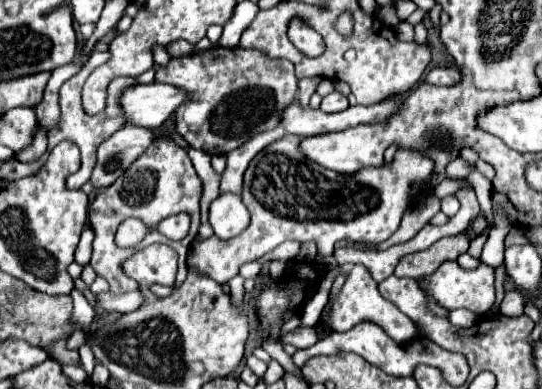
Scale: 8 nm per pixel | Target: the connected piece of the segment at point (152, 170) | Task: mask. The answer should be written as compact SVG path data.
M159 136L157 142L153 142L153 146L149 146L149 150L137 158L137 162L133 162L133 166L129 166L129 170L125 170L125 174L121 178L117 178L117 182L109 188L103 188L97 198L93 200L91 208L89 208L89 222L93 226L93 232L95 232L95 240L93 240L93 256L91 256L91 266L93 270L103 276L109 284L111 284L111 292L113 294L125 294L125 292L131 292L131 290L137 290L139 284L135 280L131 280L123 270L121 270L121 264L131 258L133 254L125 254L125 250L117 248L115 244L115 232L117 232L117 226L129 218L129 216L135 216L135 218L141 218L147 226L157 226L163 218L167 216L173 216L173 214L179 214L179 212L187 212L191 214L191 232L187 238L183 238L181 242L173 242L169 238L163 238L159 234L151 234L147 236L137 250L149 246L149 244L155 244L155 242L161 242L161 244L167 244L171 246L173 250L177 250L179 254L179 270L177 270L177 280L173 286L163 286L163 284L151 284L149 290L157 296L157 298L167 298L173 294L175 288L179 288L188 274L188 266L185 266L185 256L187 256L187 250L189 250L189 244L195 240L197 232L199 232L199 200L201 200L201 180L187 156L187 150L183 150L181 146L177 146L173 142L171 136Z

